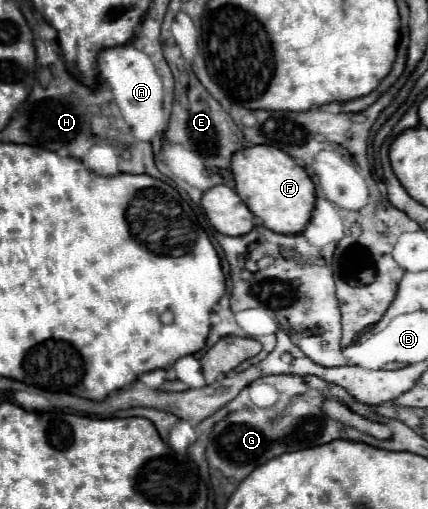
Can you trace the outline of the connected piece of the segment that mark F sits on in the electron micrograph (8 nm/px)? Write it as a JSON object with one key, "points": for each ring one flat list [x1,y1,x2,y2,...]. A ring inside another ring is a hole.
{"points":[[270,145,242,149,232,157,232,173,236,181,236,193,264,227,284,235,298,235,304,231,316,201,314,183,288,153,282,153]]}

